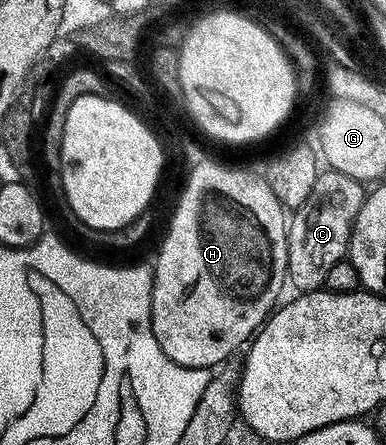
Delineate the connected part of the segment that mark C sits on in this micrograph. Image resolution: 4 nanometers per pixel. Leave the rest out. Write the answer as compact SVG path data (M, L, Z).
M333 170L319 171L316 186L312 186L312 194L308 194L308 202L301 204L293 213L286 229L286 274L291 289L298 288L294 290L302 294L319 291L330 271L341 260L343 263L347 259L352 226L367 195L363 181Z

